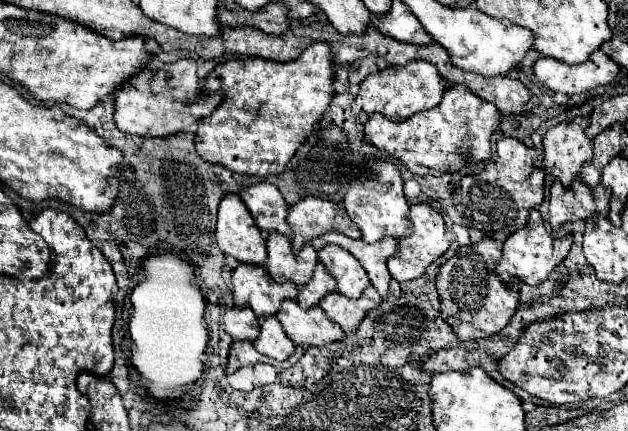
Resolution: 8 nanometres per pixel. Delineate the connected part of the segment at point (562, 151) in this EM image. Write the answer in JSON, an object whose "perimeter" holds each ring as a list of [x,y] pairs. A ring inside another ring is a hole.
{"perimeter":[[[576,117],[570,123],[558,123],[544,135],[544,171],[554,175],[562,185],[570,185],[584,161],[592,159],[592,139],[586,137],[590,119]]]}

